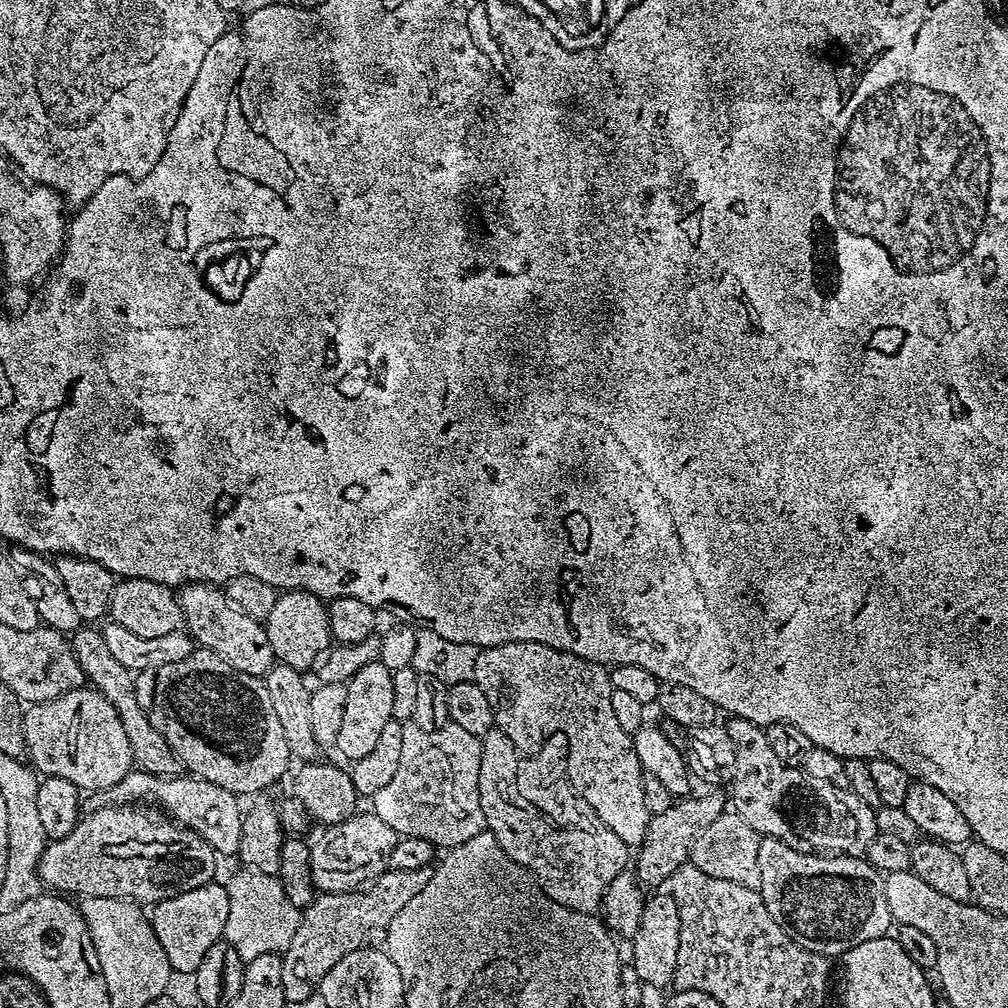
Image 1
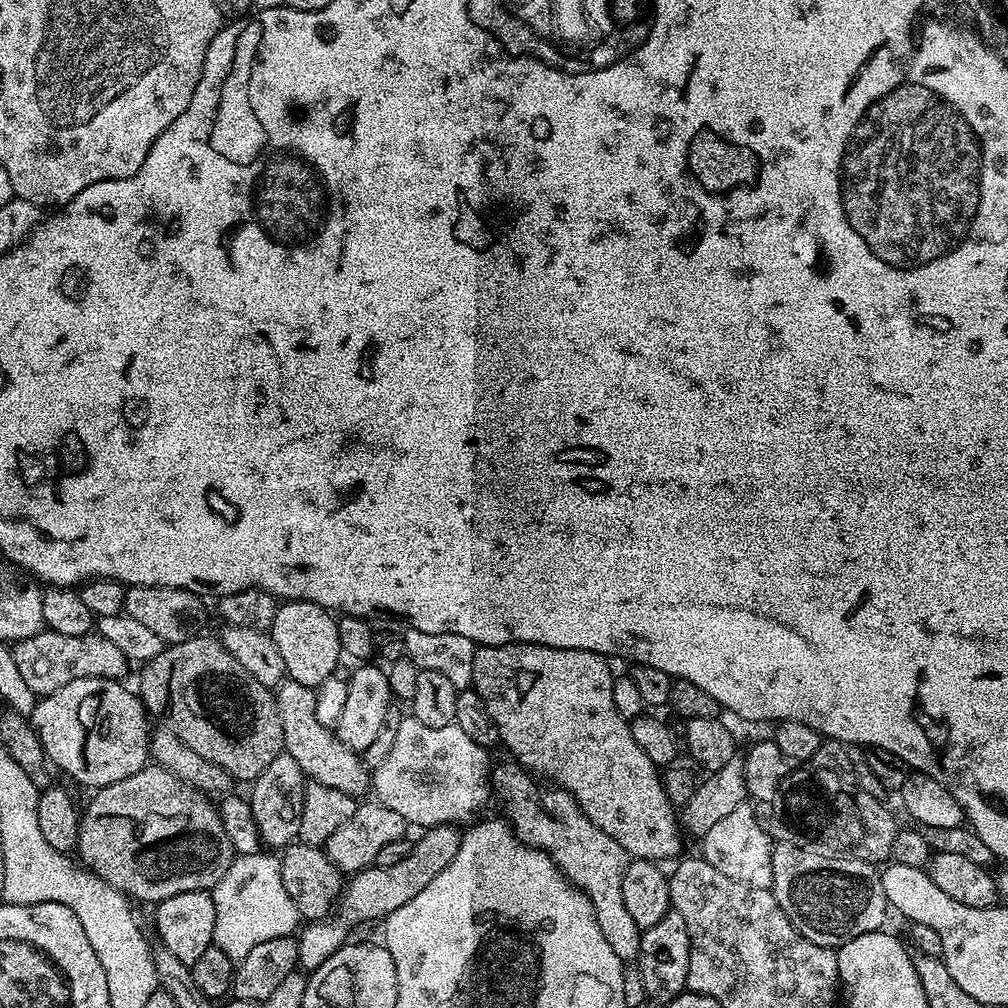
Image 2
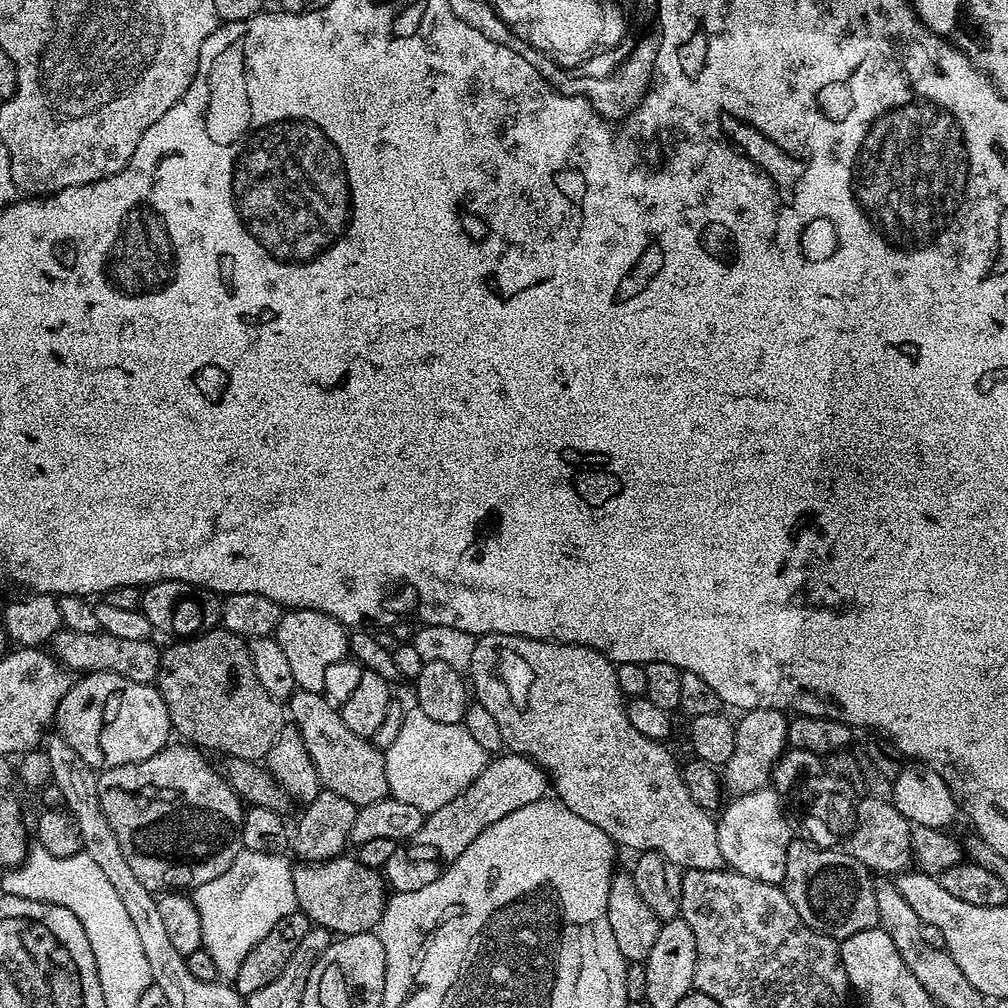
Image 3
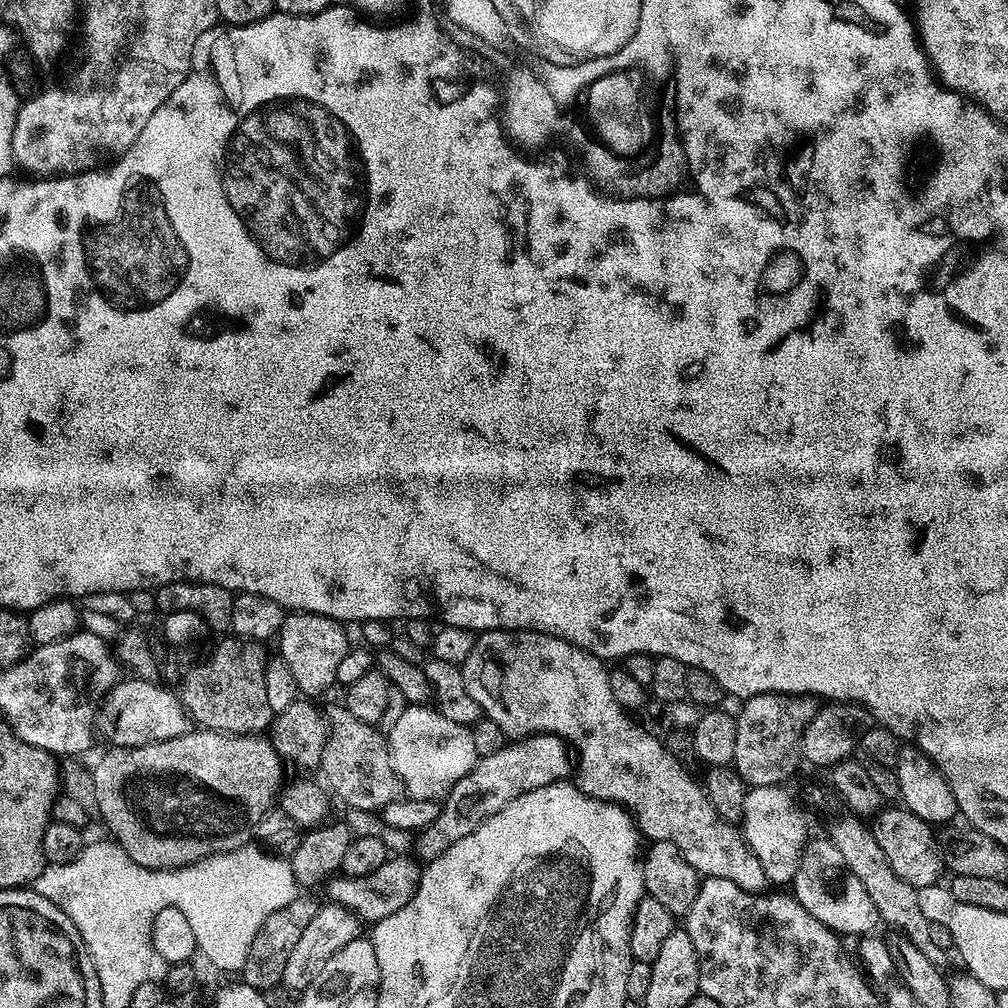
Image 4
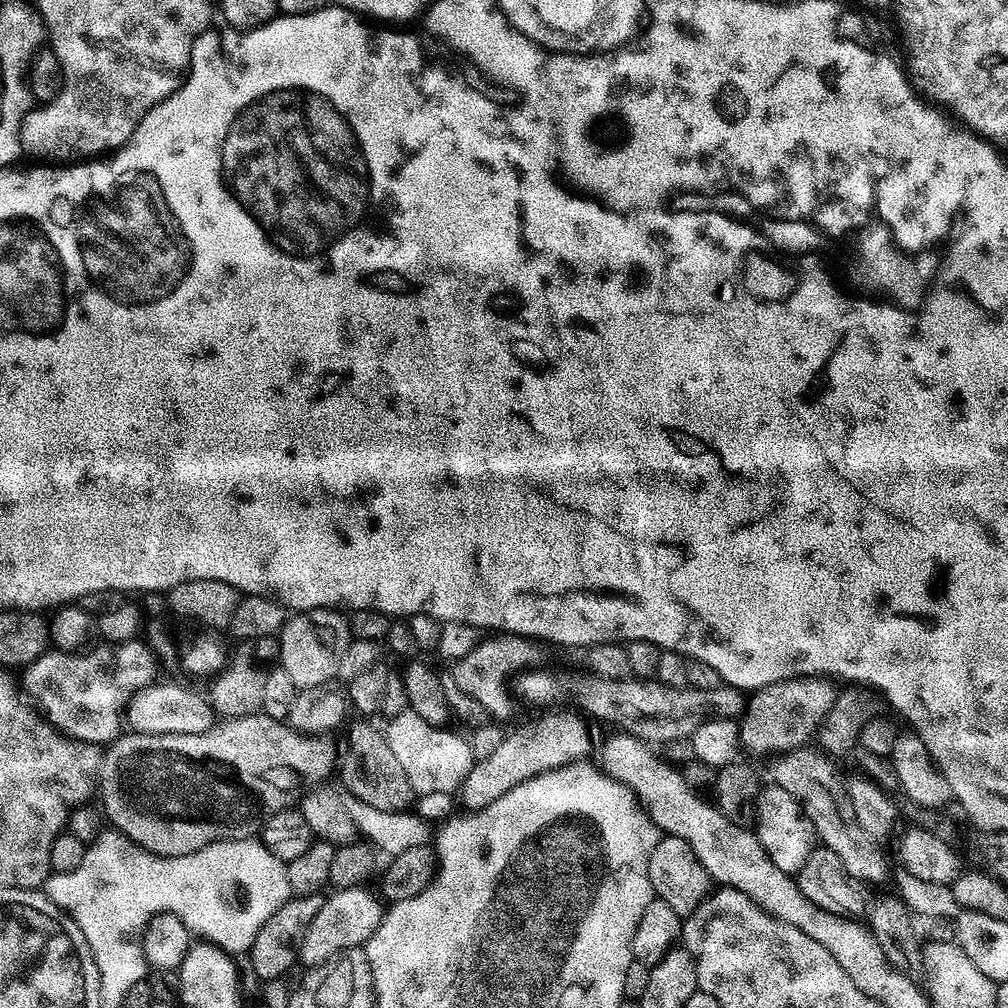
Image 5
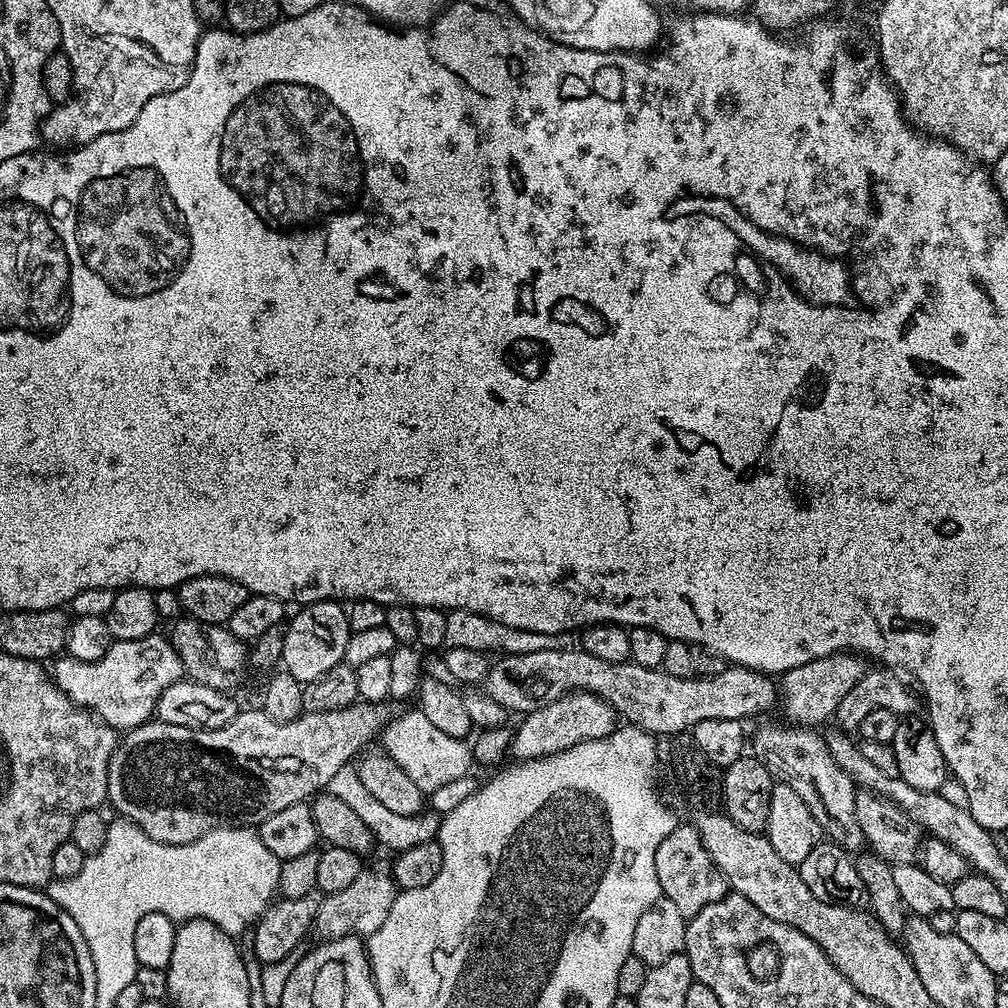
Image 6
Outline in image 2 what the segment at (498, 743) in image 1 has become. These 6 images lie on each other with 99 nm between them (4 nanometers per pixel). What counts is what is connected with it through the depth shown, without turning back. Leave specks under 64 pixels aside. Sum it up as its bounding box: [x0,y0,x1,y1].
[490,764,640,962]

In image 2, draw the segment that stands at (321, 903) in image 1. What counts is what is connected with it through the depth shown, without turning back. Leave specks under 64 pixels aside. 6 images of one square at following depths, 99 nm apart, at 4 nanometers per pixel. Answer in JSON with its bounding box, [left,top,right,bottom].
[298,824,462,973]

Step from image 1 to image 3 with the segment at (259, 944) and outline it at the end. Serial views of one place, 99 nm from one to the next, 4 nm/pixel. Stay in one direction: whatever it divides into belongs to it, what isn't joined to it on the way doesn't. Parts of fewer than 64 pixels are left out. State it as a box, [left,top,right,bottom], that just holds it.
[191,850,297,981]

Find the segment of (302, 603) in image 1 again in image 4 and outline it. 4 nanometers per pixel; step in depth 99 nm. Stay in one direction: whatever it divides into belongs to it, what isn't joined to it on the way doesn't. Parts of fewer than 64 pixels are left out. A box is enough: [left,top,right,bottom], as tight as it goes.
[278,612,350,698]

